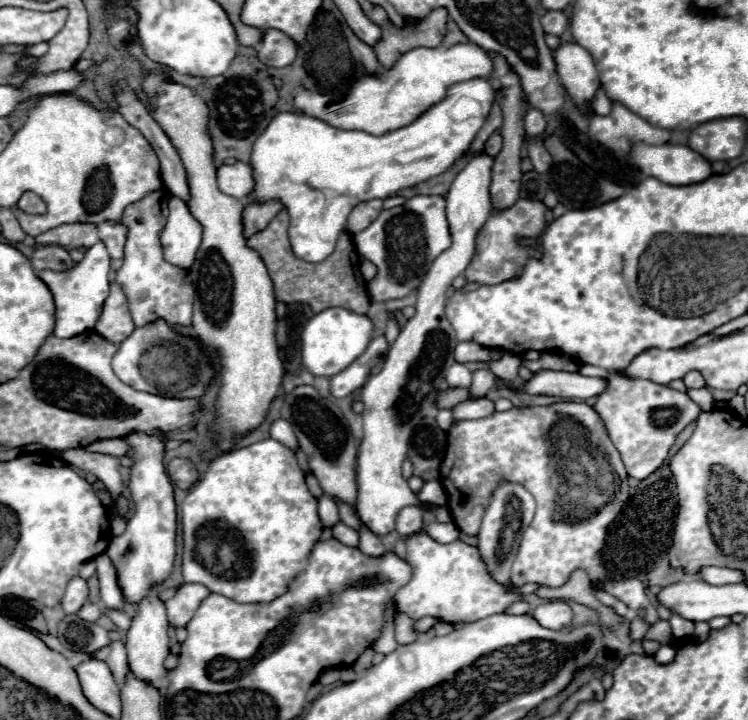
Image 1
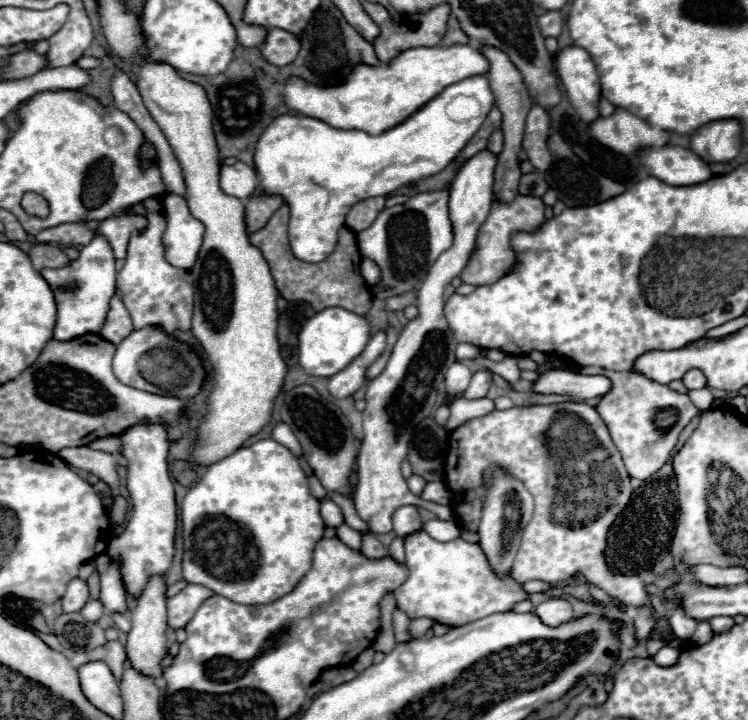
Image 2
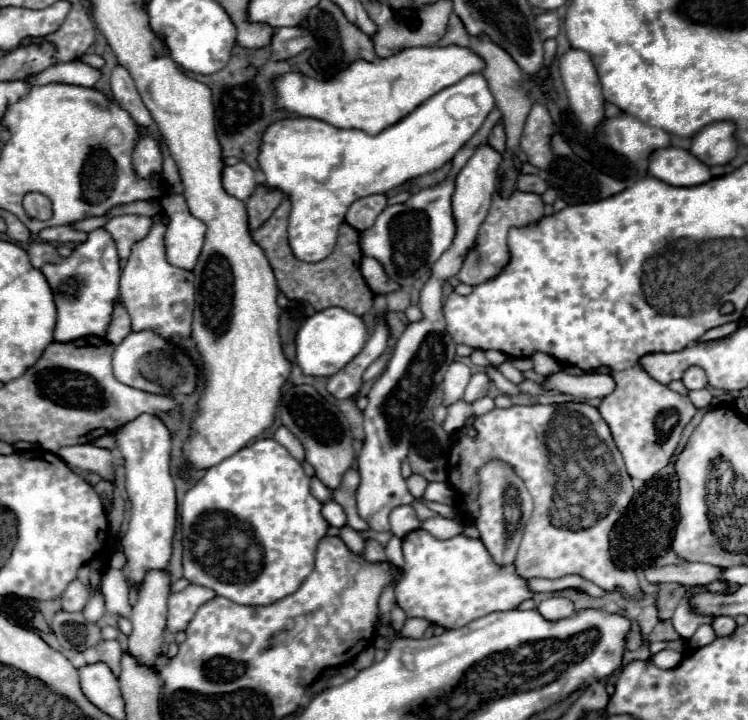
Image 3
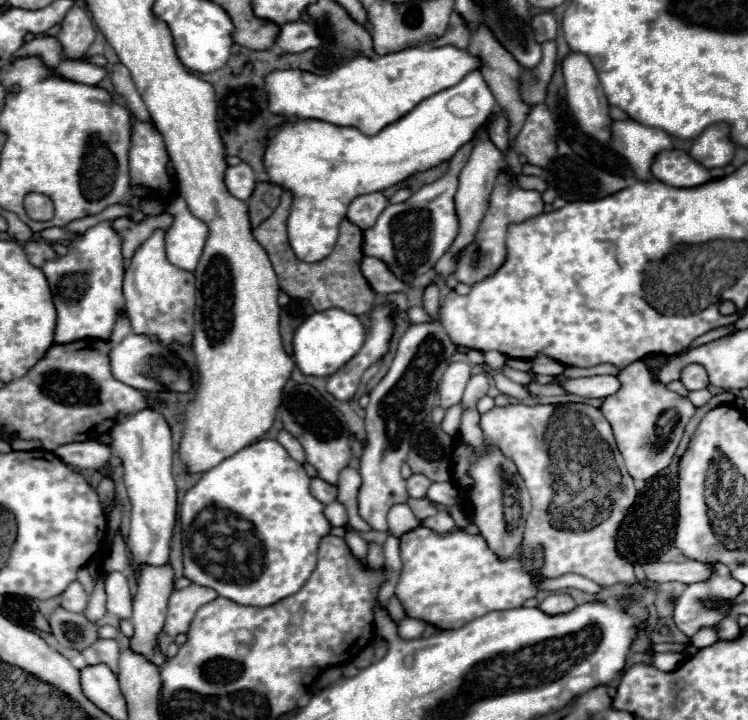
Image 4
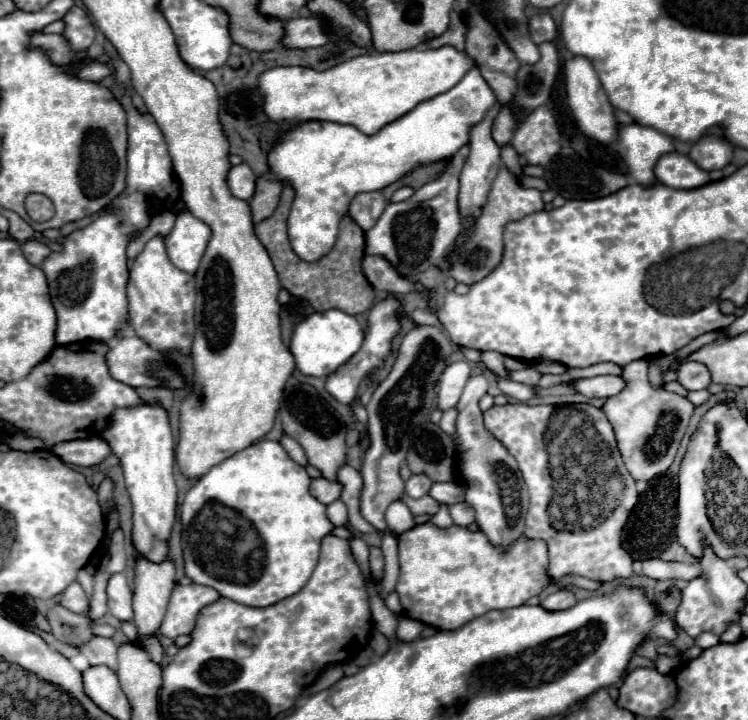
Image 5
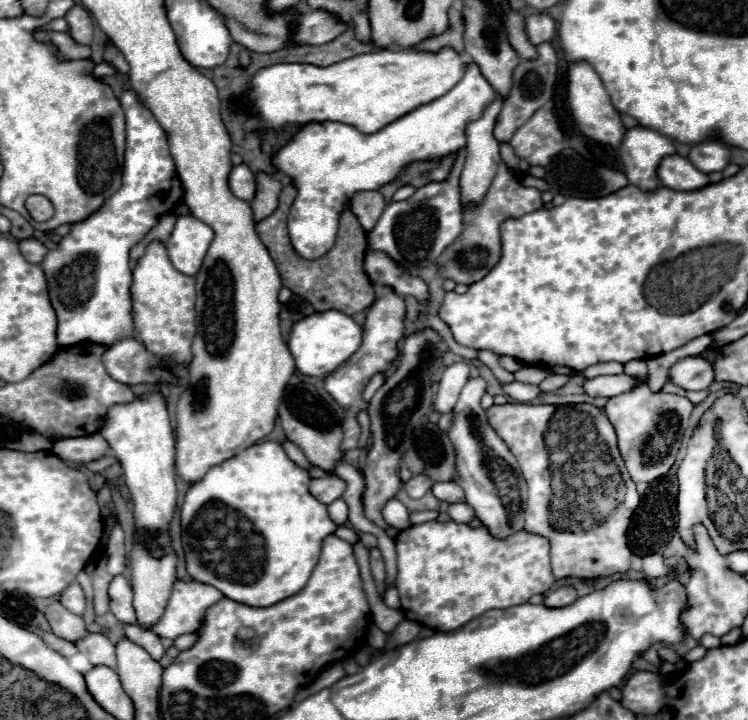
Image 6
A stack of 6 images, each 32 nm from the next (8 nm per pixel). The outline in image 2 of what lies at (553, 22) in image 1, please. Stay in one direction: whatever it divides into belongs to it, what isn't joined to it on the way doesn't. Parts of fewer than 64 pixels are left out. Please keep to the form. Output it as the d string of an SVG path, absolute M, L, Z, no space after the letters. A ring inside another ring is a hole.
M546 12L546 14L542 14L538 18L538 24L540 24L540 32L542 32L544 38L548 38L548 36L556 38L560 34L560 30L562 30L564 20L562 20L560 12Z

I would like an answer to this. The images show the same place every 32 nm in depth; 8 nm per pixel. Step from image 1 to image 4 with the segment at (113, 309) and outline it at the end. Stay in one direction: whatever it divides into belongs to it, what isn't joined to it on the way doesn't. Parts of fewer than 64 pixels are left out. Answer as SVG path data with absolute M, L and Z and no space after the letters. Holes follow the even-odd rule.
M120 316L120 320L118 320L116 326L114 326L114 332L112 332L112 342L120 342L120 340L126 338L130 332L132 332L132 330L130 330L128 318L126 318L126 316Z

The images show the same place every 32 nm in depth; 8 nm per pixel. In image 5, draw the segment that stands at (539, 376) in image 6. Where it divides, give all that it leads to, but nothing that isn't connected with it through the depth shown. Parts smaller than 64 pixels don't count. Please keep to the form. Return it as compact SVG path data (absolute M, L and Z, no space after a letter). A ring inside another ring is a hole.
M528 366L524 370L516 370L516 372L510 372L510 378L516 380L516 382L522 382L522 384L530 384L530 386L536 386L542 378L542 374L534 368L534 366Z

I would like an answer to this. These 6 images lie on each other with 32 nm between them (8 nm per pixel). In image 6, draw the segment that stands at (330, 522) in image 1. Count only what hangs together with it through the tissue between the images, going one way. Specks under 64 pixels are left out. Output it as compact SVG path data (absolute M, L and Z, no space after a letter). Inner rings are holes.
M336 498L332 504L328 504L328 514L338 526L342 526L348 520L348 504L342 498Z

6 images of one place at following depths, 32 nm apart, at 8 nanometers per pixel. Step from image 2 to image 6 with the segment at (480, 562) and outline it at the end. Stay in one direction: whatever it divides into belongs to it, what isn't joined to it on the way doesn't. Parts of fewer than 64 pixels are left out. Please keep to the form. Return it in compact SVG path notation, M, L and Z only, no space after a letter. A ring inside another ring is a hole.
M430 520L398 532L396 554L398 554L396 588L400 592L400 604L404 616L436 632L452 632L492 608L510 608L516 604L524 604L534 594L548 592L556 584L556 578L550 568L548 538L536 536L526 530L514 532L512 536L506 538L496 538L484 526L472 528L468 524L460 524L454 520L448 522Z

